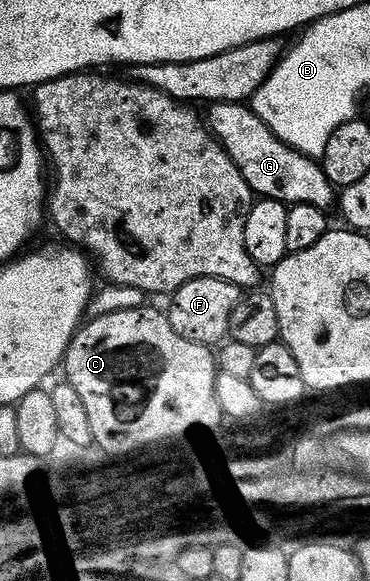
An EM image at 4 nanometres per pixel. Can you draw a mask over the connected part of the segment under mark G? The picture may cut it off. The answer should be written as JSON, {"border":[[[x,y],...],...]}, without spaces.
{"border":[[[215,101],[206,109],[209,110],[204,110],[203,120],[209,126],[209,132],[221,144],[223,151],[227,151],[231,163],[239,167],[239,175],[247,179],[250,189],[258,198],[270,197],[283,202],[286,207],[299,203],[311,203],[311,207],[323,210],[328,210],[334,204],[335,187],[321,170],[320,164],[278,139],[271,131],[271,127],[267,127],[267,123],[263,123],[263,119],[259,119],[259,115],[255,115],[248,104],[240,101]]]}

